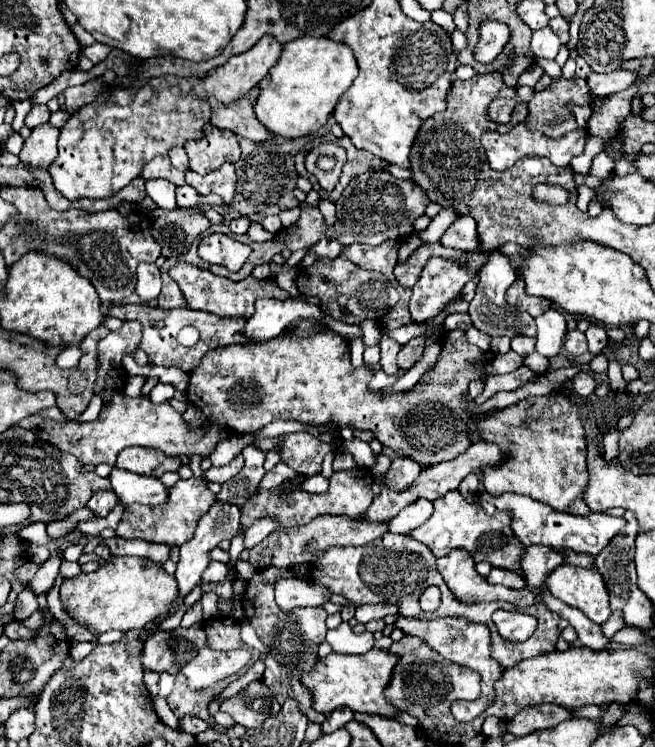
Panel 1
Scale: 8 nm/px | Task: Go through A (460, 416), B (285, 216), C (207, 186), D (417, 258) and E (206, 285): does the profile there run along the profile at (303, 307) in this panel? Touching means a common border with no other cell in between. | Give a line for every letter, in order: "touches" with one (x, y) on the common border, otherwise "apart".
A: touches (269, 339)
B: apart
C: apart
D: apart
E: touches (254, 309)

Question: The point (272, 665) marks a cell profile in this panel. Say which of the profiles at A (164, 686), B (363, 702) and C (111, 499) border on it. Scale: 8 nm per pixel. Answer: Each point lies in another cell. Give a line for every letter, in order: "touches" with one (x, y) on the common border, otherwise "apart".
A: apart
B: touches (309, 689)
C: apart

